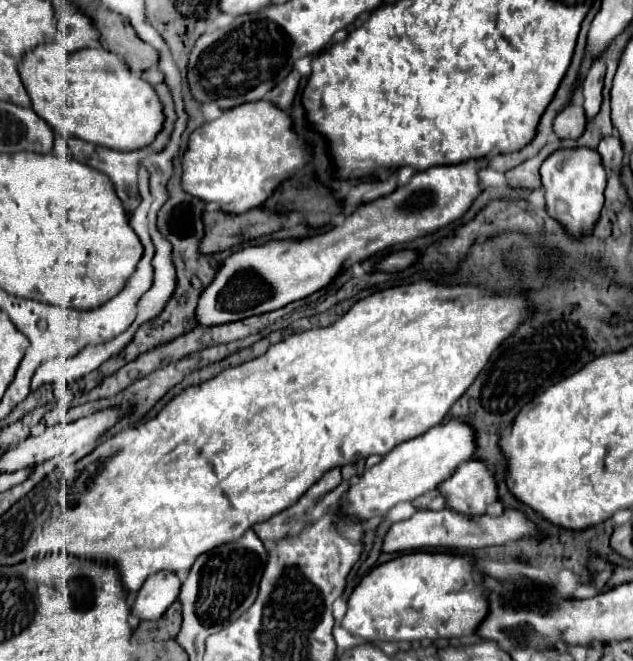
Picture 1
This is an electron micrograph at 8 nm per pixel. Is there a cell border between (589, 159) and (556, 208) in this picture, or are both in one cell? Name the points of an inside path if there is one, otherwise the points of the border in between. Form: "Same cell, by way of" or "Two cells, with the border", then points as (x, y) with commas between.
Same cell, by way of (550, 196)

